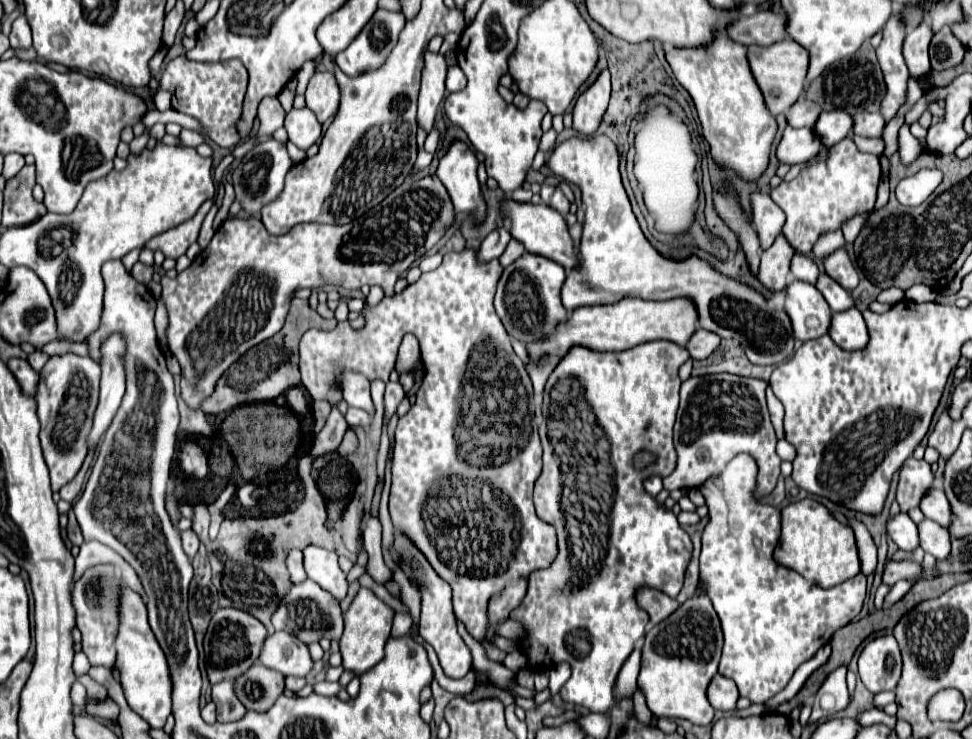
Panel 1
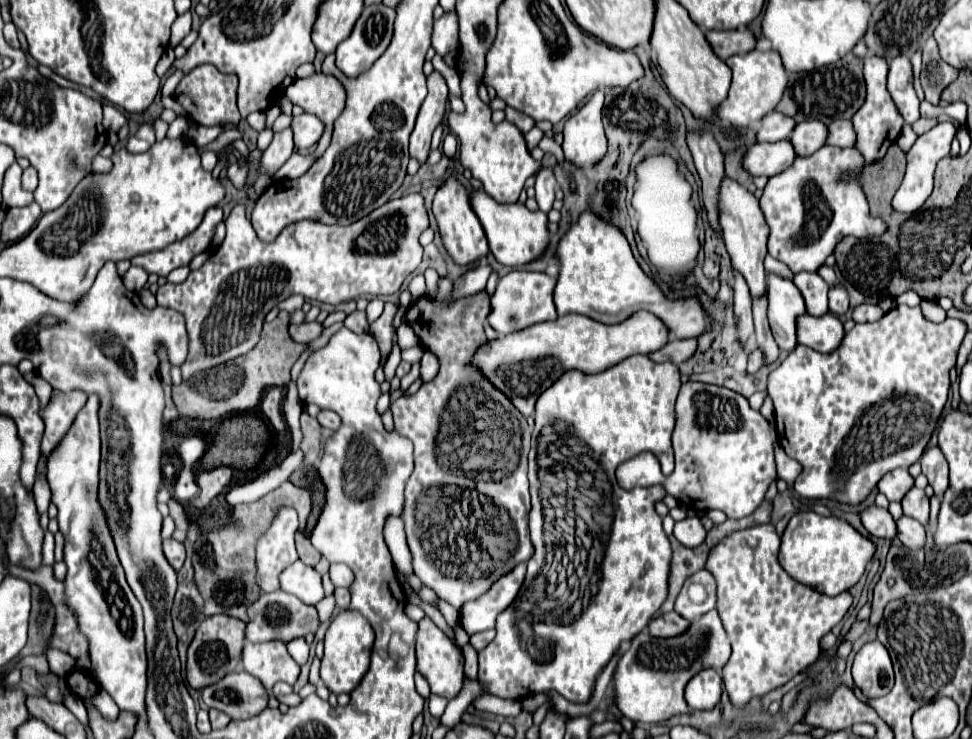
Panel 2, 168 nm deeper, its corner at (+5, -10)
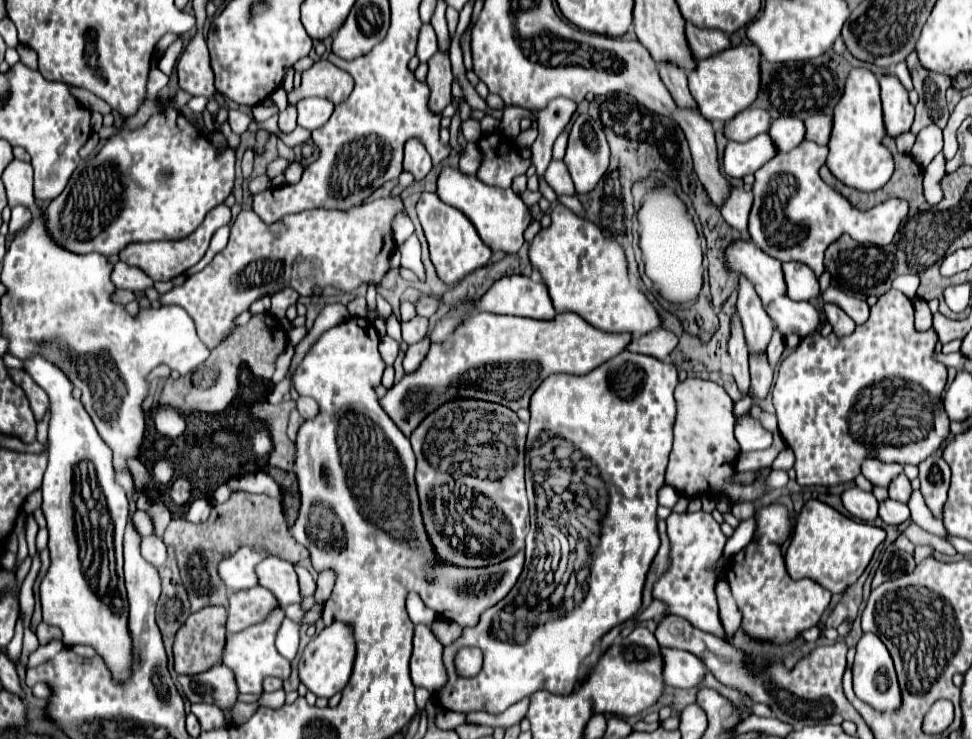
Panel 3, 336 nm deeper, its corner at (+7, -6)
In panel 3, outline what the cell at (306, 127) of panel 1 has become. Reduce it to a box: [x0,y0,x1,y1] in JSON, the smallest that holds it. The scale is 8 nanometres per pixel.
[297,97,333,131]

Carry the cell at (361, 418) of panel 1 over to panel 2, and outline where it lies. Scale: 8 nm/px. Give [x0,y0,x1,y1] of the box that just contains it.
[317,411,339,431]

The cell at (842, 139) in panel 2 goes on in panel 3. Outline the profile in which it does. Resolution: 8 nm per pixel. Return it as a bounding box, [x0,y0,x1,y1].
[805,115,831,145]

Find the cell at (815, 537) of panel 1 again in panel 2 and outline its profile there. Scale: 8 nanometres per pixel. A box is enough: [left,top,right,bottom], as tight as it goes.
[781,511,875,595]

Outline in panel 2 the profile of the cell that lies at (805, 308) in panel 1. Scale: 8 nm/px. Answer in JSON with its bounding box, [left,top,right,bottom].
[767,273,805,351]

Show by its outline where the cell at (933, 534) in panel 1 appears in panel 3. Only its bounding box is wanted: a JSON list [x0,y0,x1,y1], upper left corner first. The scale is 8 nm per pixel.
[879,499,909,525]

